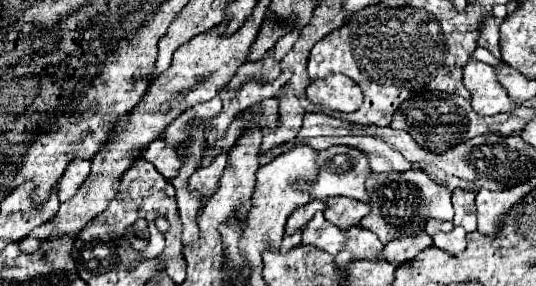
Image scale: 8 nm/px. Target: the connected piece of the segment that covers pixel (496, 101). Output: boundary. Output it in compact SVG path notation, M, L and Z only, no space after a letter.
M469 62L463 68L463 82L471 90L471 106L481 116L493 116L499 112L509 112L517 106L507 92L499 86L497 78L491 76L493 68L481 62Z

